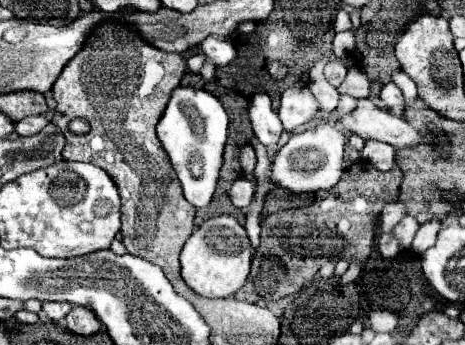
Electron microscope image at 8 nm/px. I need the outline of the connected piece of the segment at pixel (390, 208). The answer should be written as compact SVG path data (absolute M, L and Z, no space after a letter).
M390 202L390 204L386 204L382 208L380 220L378 220L380 230L382 232L390 232L404 216L406 216L406 206L402 202Z

